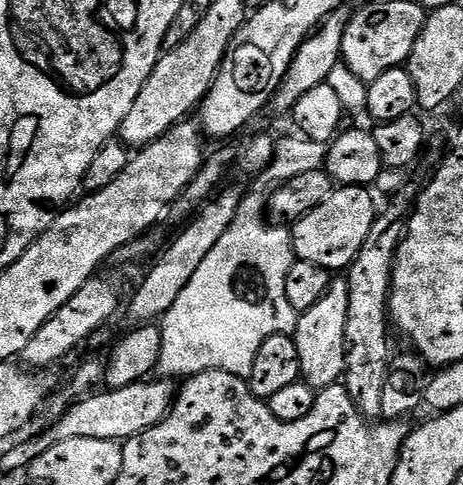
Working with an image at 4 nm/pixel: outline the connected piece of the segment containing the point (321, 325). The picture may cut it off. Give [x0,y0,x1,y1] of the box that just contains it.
[294,281,349,391]

